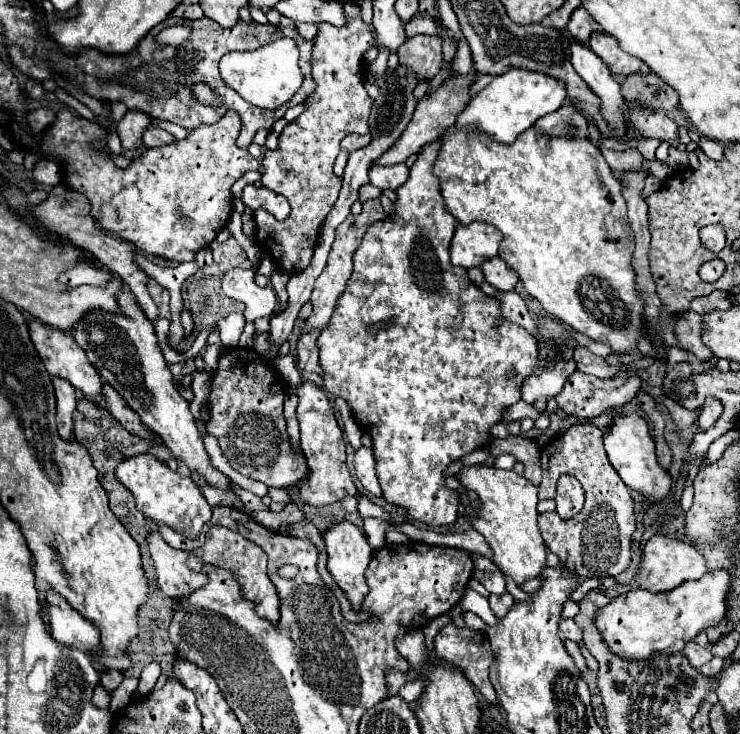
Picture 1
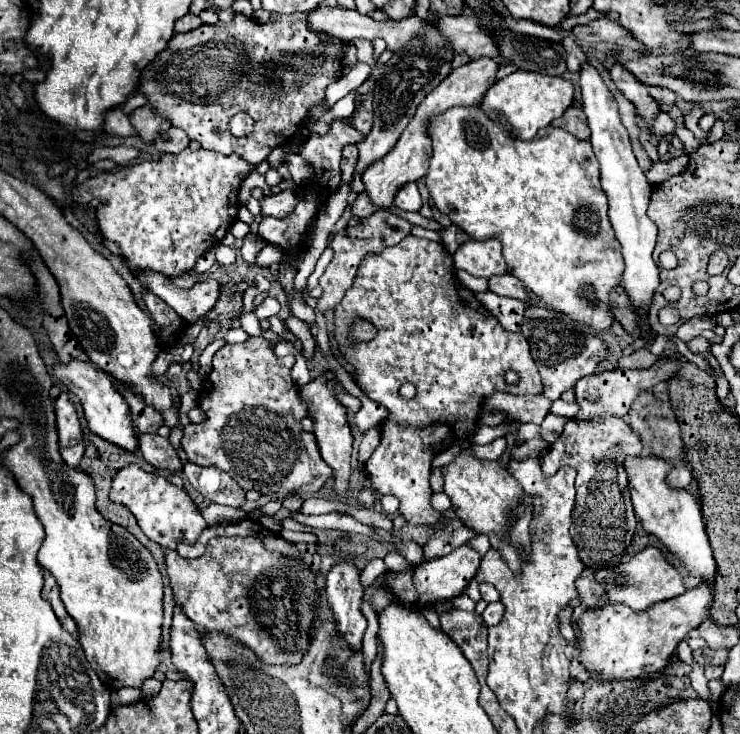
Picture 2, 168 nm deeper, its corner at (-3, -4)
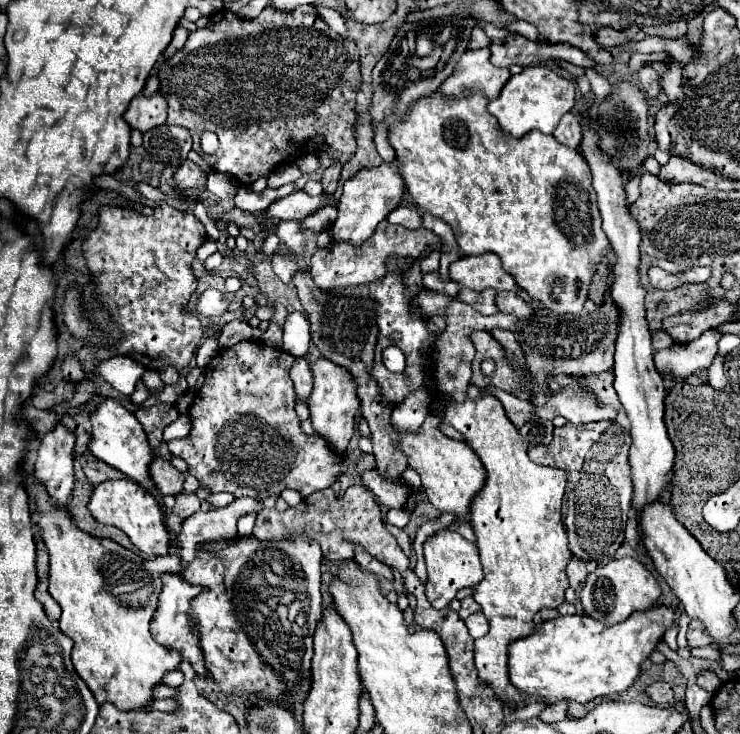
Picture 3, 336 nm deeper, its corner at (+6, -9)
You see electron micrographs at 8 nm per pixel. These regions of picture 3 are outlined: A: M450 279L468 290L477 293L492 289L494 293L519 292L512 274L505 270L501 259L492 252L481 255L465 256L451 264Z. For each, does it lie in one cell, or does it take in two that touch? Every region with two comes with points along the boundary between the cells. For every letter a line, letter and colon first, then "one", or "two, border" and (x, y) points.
A: one

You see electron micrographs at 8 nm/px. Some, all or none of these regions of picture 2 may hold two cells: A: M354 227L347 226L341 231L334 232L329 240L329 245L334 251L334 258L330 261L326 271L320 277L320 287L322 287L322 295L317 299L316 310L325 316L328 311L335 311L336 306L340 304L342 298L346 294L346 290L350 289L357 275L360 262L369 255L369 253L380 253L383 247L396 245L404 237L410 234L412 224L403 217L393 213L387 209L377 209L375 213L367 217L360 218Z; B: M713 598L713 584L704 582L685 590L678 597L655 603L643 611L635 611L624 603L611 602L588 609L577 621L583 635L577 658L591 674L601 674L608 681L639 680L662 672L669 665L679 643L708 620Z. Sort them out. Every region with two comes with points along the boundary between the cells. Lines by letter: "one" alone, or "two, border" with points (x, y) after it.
A: one
B: one

